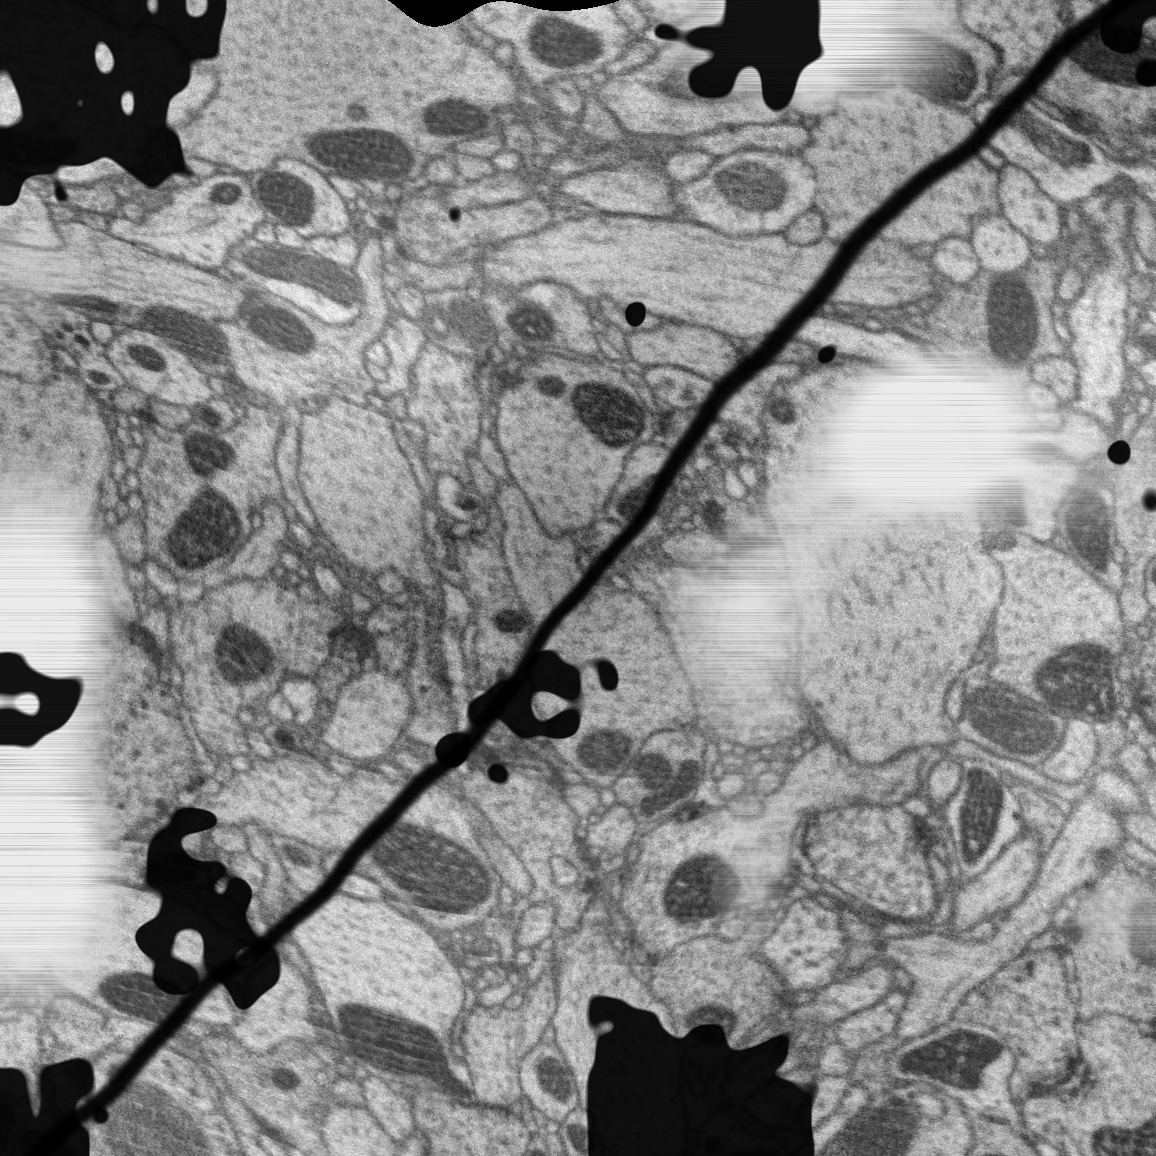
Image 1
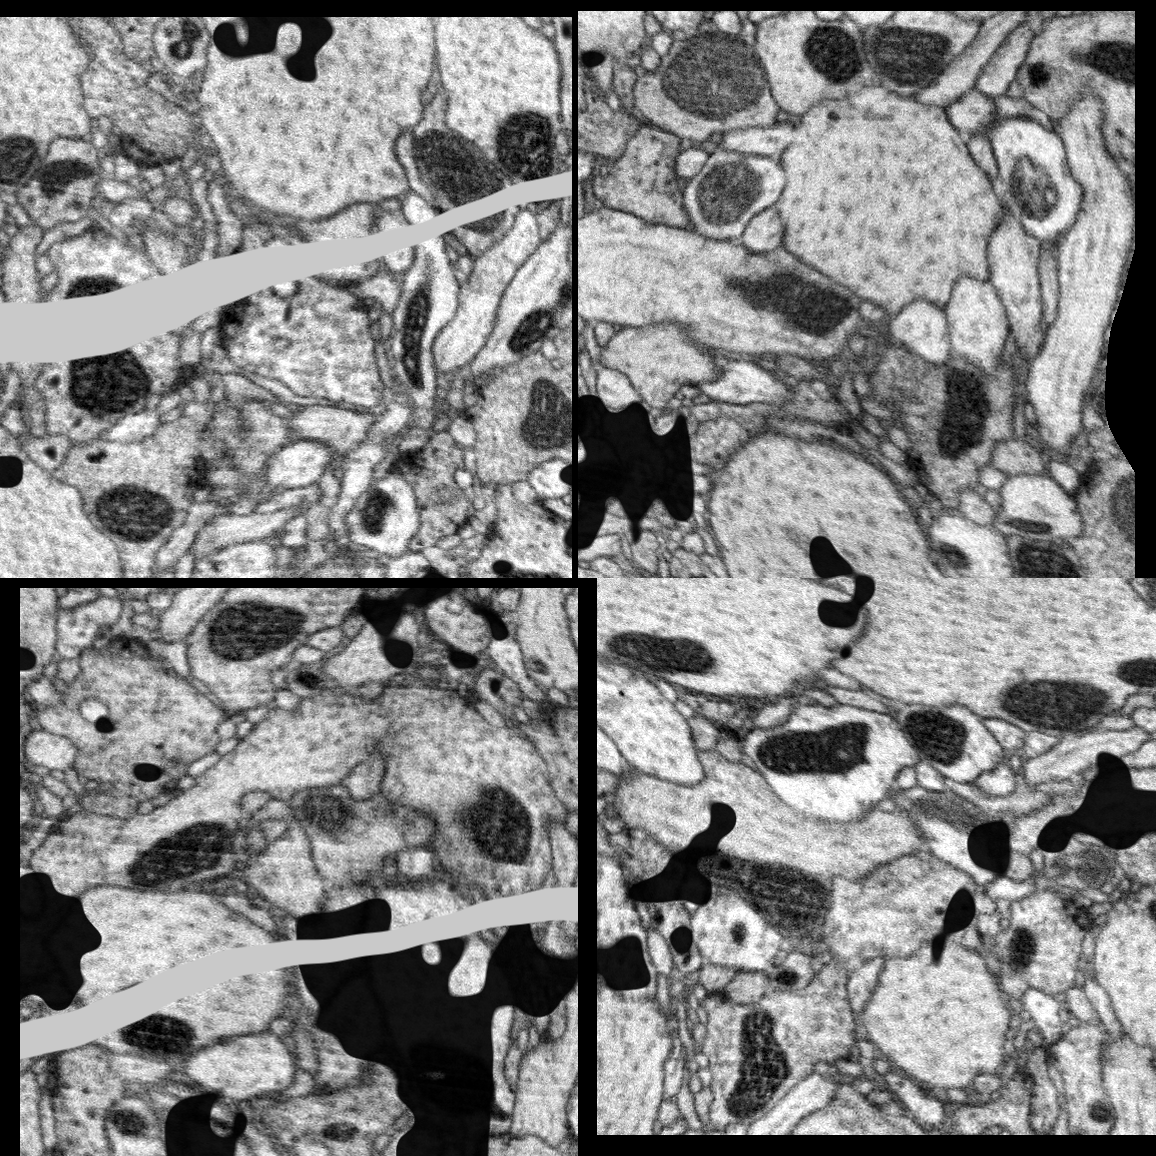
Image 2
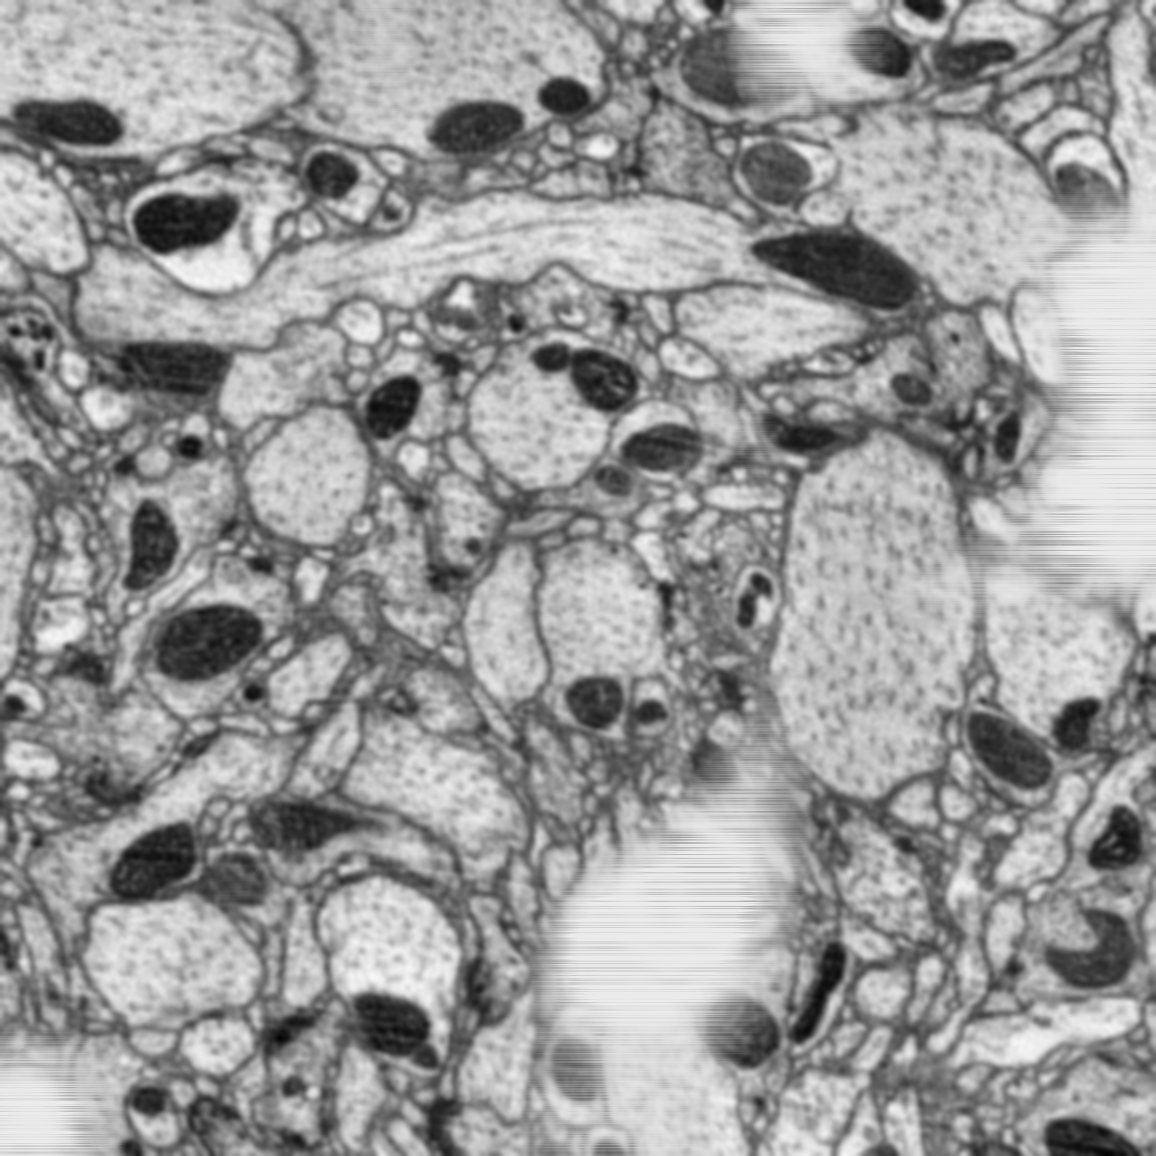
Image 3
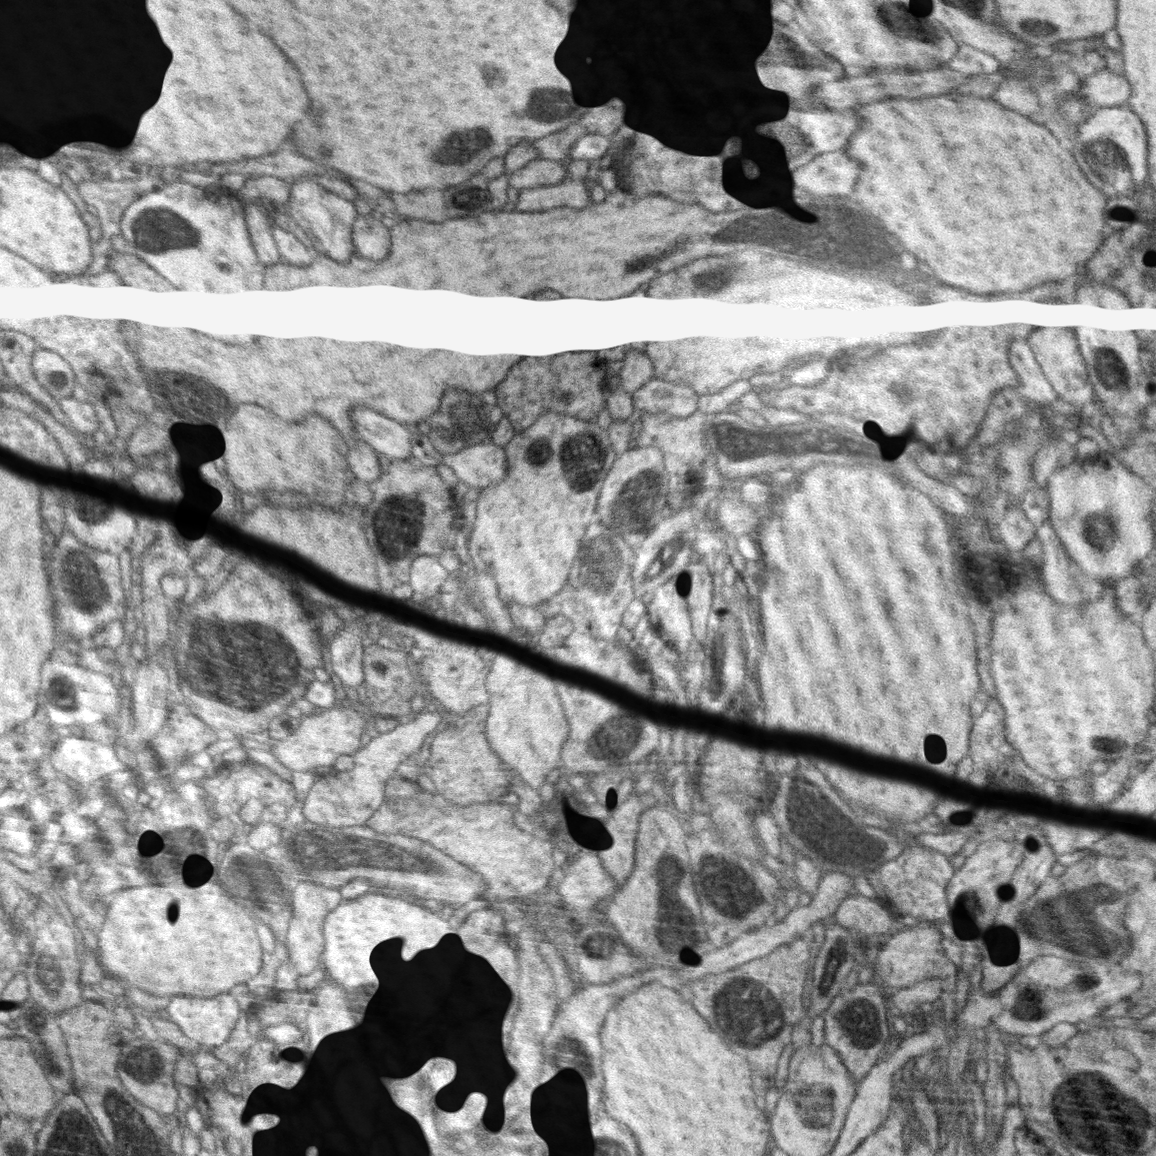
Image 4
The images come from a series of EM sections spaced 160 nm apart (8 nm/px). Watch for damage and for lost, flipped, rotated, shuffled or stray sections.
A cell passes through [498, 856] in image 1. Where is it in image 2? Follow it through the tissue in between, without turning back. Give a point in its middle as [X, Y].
[566, 858]

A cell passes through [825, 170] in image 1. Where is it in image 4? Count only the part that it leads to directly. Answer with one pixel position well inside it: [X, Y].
[985, 198]

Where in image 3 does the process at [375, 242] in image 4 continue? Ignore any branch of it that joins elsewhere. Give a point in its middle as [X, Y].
[395, 214]

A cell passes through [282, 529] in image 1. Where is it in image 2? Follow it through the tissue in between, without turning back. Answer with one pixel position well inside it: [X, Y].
[816, 1091]

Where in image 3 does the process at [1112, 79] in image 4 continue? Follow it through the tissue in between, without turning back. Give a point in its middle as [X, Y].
[1066, 120]

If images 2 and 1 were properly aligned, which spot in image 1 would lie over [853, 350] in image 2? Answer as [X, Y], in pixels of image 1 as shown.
[900, 290]

